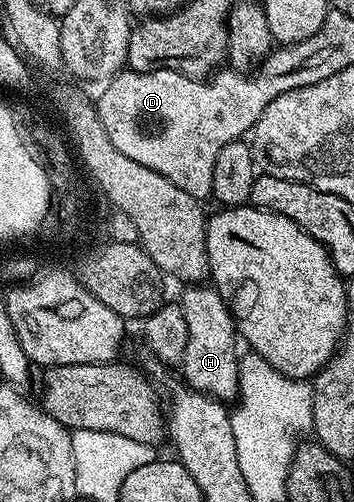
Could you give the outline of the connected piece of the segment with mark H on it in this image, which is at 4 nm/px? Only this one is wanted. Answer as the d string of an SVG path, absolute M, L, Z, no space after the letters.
M191 284L178 299L185 312L185 324L189 324L189 344L185 344L185 356L181 363L182 381L193 390L200 390L212 398L234 399L239 393L240 351L235 351L237 331L235 319L227 309L227 299L219 295L211 284Z

